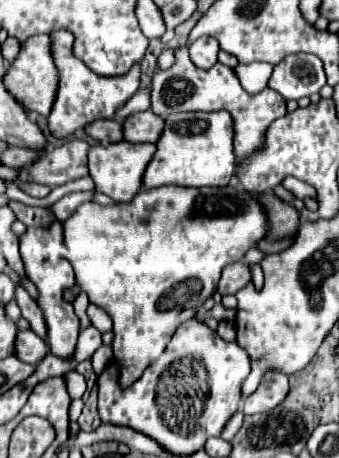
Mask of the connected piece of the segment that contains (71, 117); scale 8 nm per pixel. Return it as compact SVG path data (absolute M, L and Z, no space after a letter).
M66 29L48 33L50 37L50 55L54 55L54 67L58 69L58 93L48 115L48 129L54 137L66 139L74 131L96 119L112 119L120 105L130 99L140 87L140 65L134 65L128 73L118 77L100 77L94 75L78 57L74 57L74 35Z

